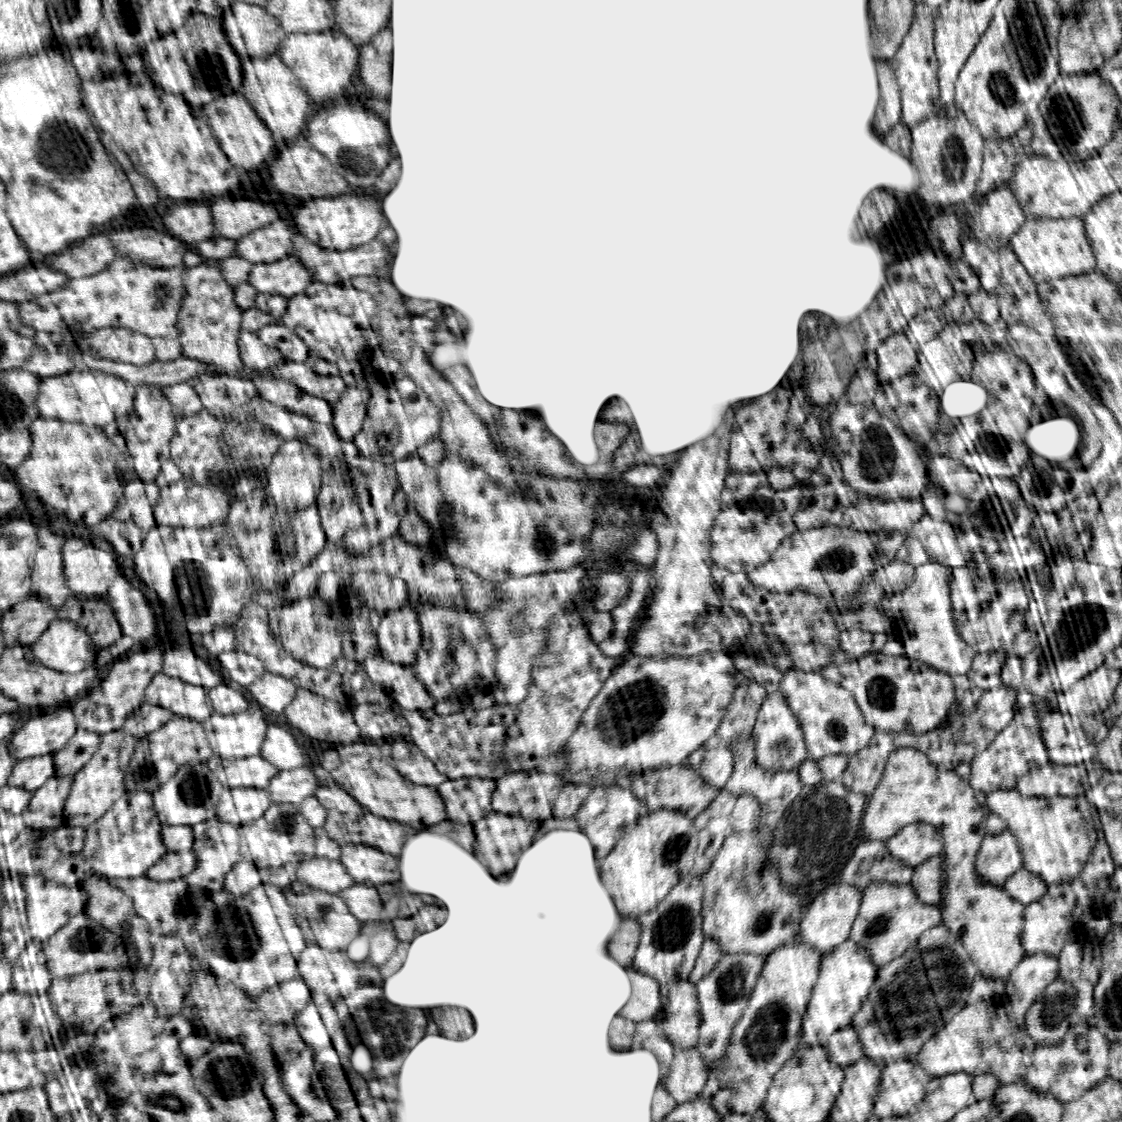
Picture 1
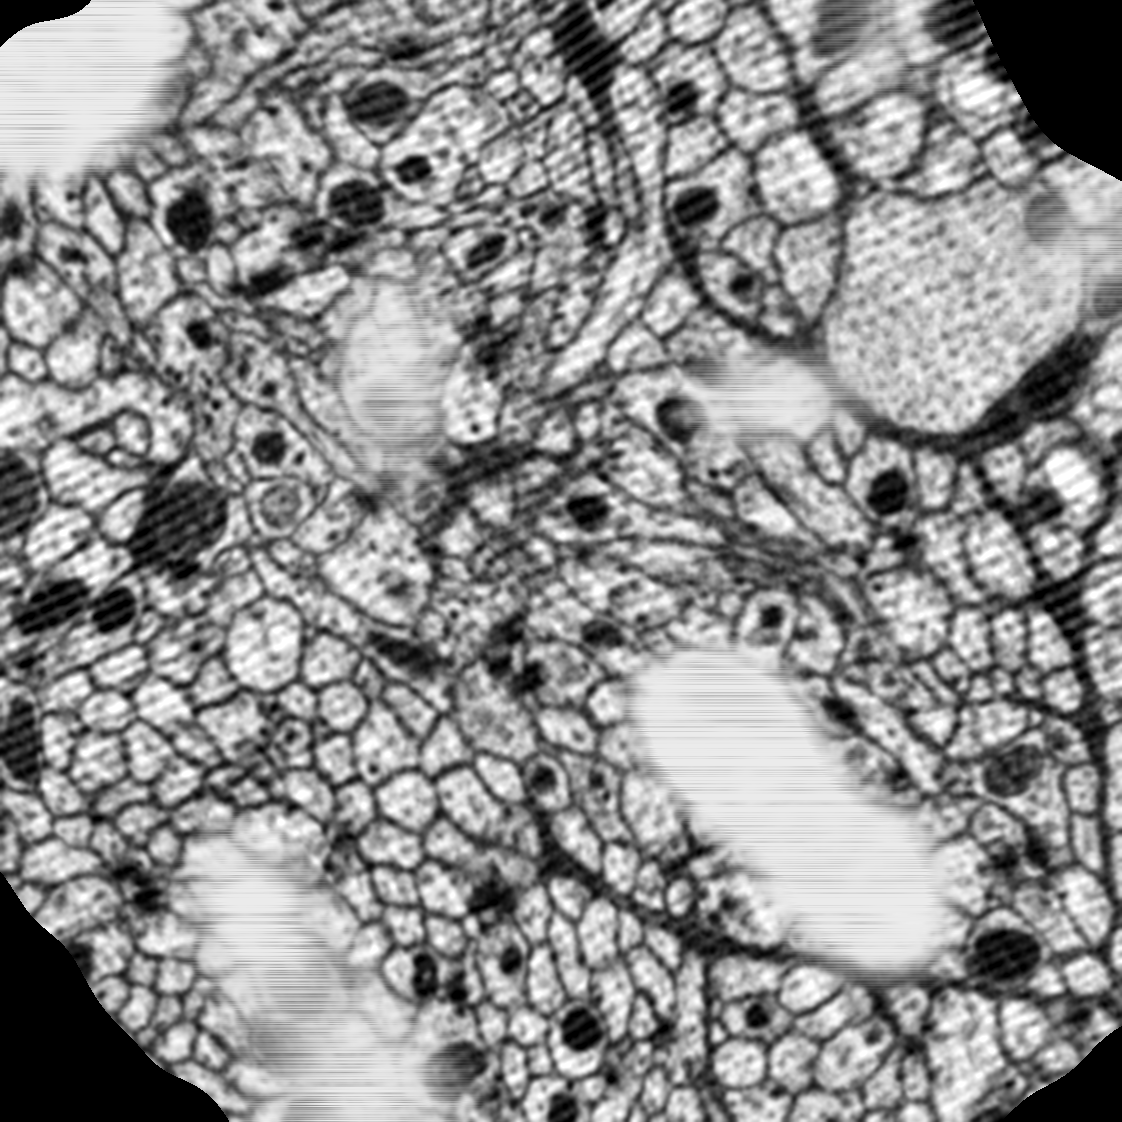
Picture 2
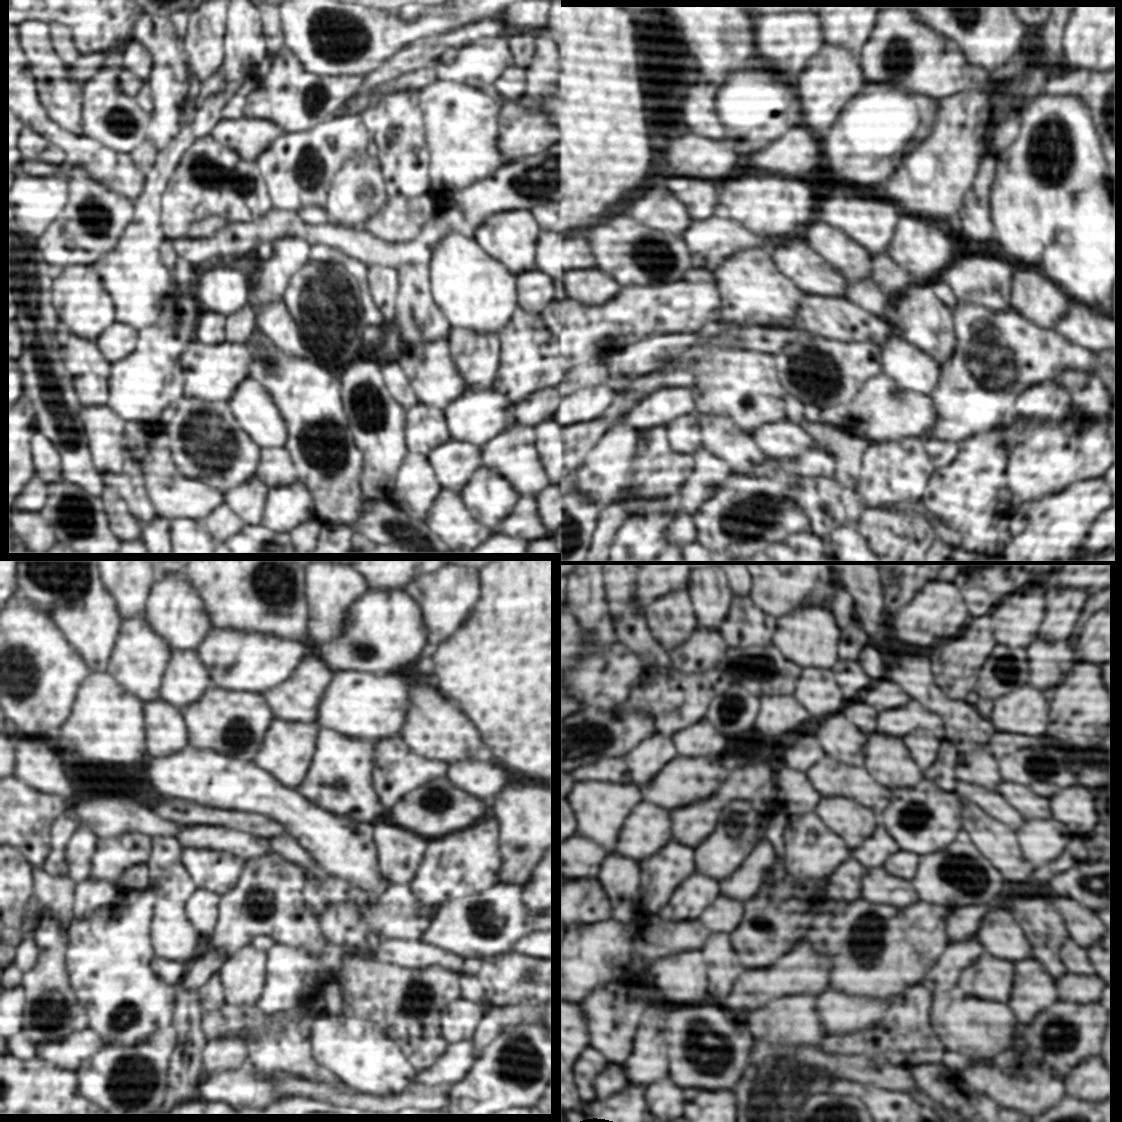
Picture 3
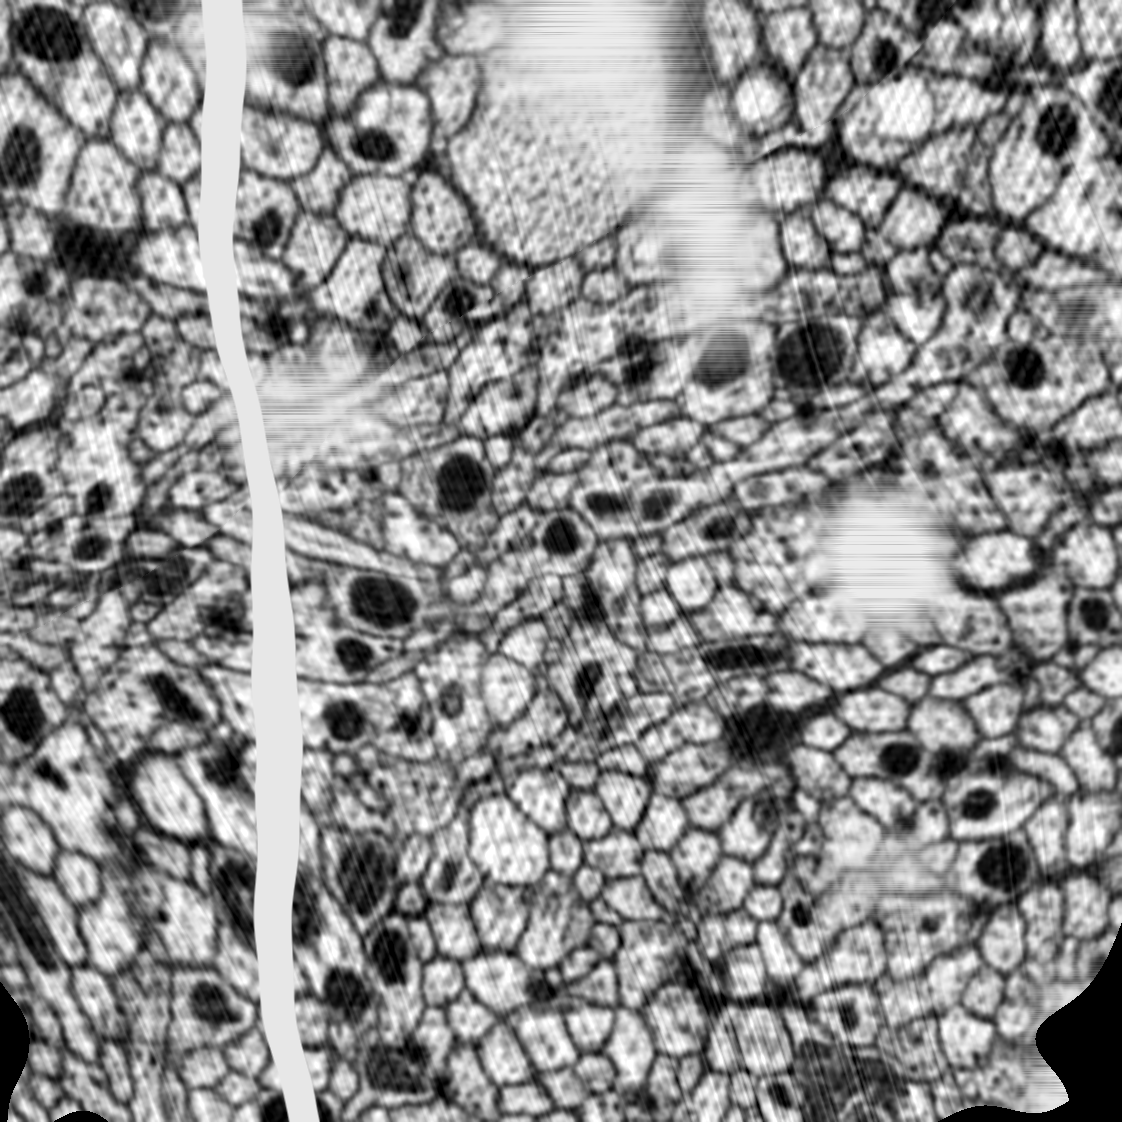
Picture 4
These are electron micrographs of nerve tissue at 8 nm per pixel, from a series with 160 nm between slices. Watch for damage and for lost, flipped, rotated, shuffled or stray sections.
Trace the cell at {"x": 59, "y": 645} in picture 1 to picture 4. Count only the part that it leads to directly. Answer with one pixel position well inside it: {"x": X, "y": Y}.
{"x": 1113, "y": 671}

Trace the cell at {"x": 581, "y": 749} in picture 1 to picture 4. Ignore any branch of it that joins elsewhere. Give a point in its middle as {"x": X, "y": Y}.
{"x": 506, "y": 686}

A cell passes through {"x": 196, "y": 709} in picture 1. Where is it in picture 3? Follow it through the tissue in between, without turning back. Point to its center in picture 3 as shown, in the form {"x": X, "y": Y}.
{"x": 899, "y": 722}

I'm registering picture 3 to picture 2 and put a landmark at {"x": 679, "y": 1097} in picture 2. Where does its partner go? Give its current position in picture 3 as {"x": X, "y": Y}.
{"x": 1015, "y": 766}

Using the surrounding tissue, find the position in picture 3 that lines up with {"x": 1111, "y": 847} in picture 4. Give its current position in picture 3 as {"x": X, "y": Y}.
{"x": 1059, "y": 860}

